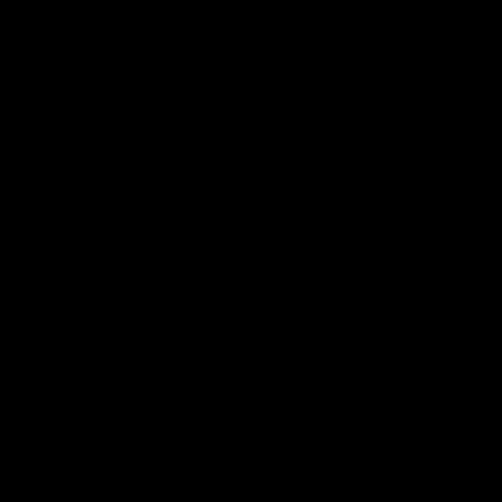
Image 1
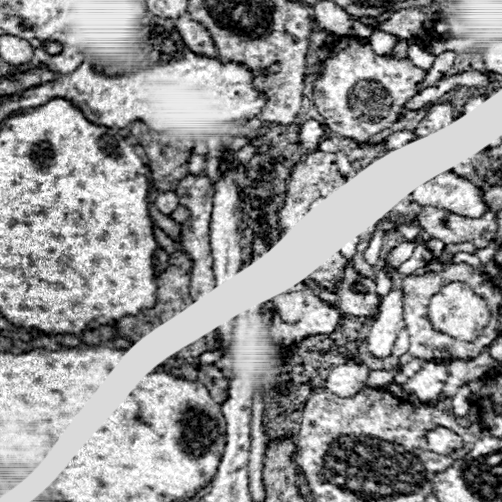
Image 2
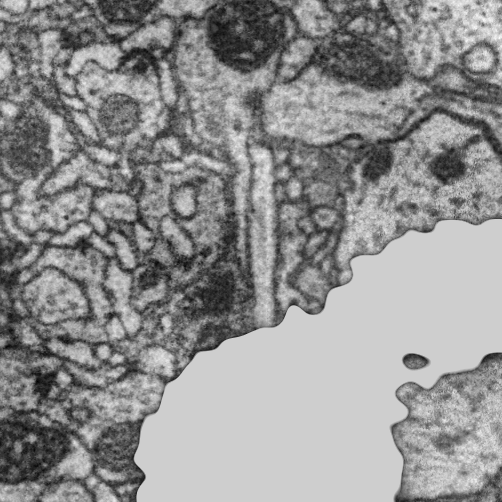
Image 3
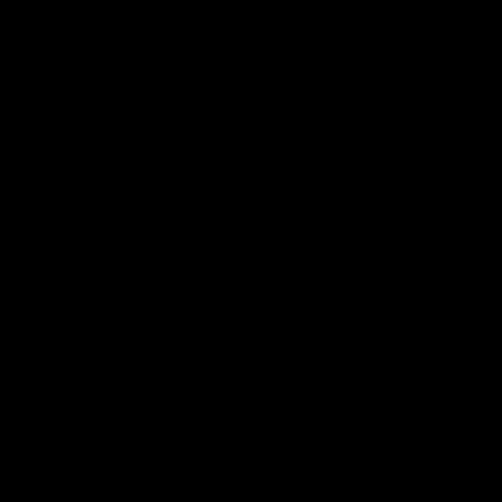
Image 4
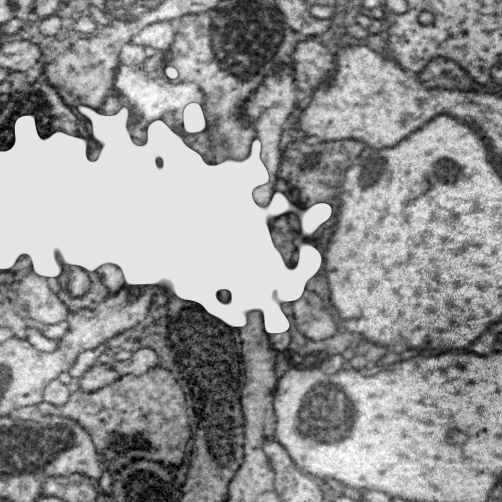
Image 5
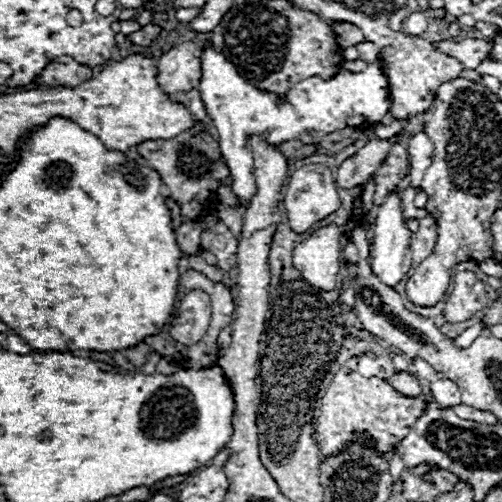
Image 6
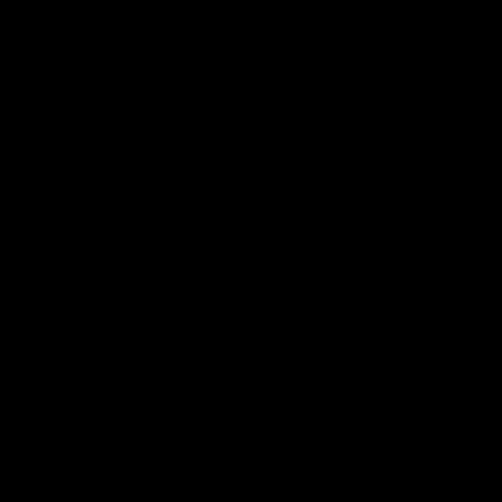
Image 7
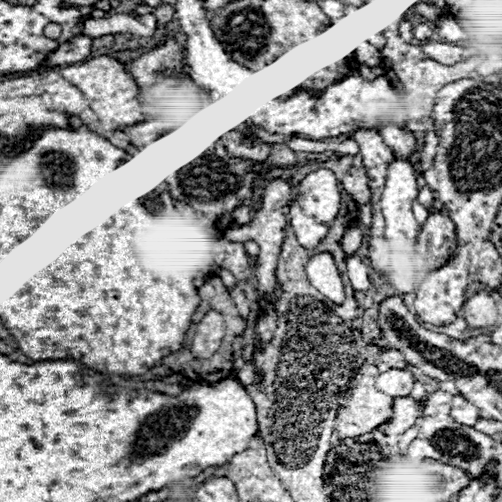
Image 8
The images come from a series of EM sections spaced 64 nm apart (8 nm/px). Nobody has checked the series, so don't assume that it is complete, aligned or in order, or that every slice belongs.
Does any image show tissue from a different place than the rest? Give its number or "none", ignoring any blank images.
none

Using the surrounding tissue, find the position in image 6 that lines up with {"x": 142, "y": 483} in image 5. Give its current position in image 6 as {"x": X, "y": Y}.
{"x": 359, "y": 483}

